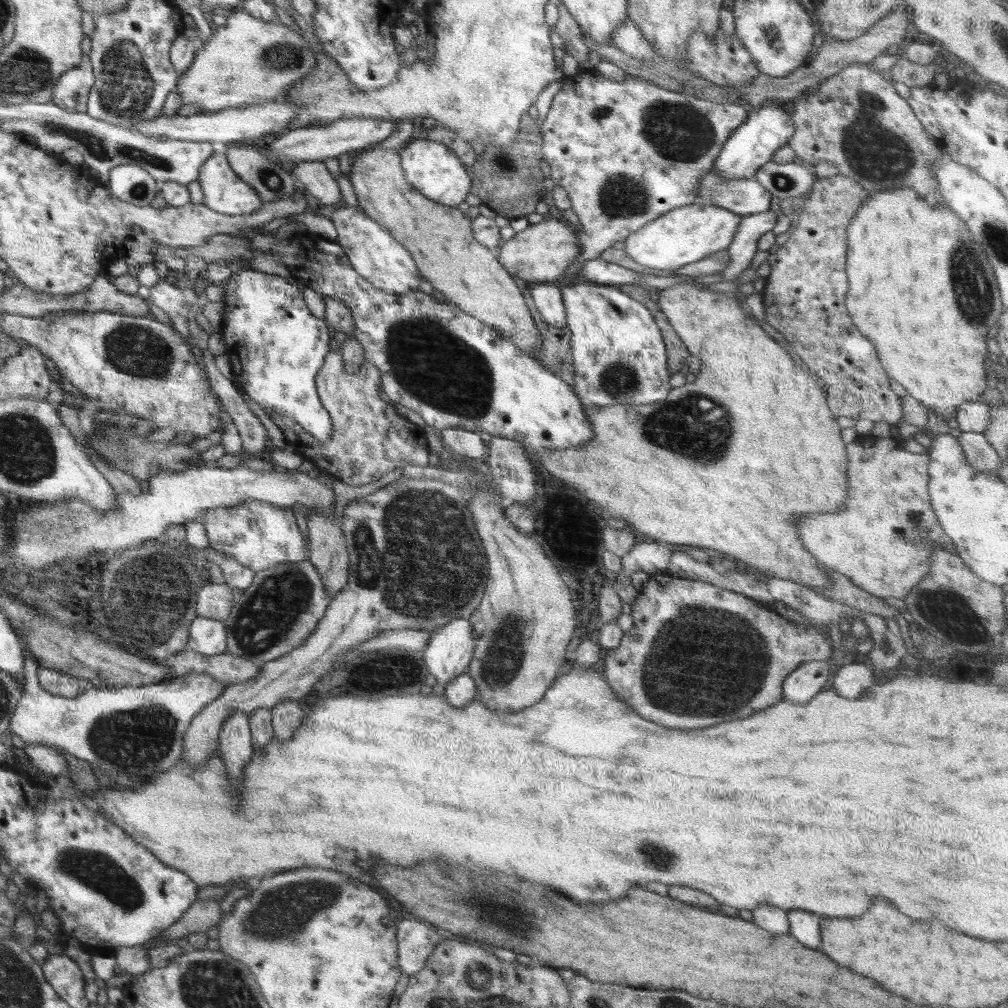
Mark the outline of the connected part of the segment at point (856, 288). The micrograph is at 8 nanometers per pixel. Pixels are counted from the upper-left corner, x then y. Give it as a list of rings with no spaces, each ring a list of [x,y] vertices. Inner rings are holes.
[[[898,187],[896,190],[886,190],[869,194],[869,197],[858,207],[854,218],[846,227],[847,251],[845,271],[848,279],[848,290],[845,296],[845,307],[848,309],[854,326],[873,342],[880,364],[884,367],[886,374],[904,387],[909,396],[922,402],[930,412],[939,419],[950,419],[955,417],[955,408],[964,402],[982,401],[982,394],[987,388],[987,377],[989,375],[989,351],[986,341],[992,336],[992,328],[997,324],[997,318],[1003,311],[1001,294],[992,265],[986,260],[986,253],[980,245],[976,244],[973,234],[966,223],[950,210],[949,206],[942,206],[936,199],[932,206],[930,202],[924,202],[918,198],[915,190],[908,187]]]

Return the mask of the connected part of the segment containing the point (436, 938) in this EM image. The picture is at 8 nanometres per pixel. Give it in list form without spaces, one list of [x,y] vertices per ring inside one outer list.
[[[411,916],[399,922],[397,928],[397,953],[401,972],[407,976],[416,974],[425,965],[432,951],[448,934],[438,928],[420,922]]]

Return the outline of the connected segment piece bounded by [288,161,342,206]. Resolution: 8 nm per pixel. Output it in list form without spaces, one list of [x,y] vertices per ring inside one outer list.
[[[323,161],[299,162],[288,169],[300,189],[318,198],[322,206],[338,204],[342,200],[337,182]]]

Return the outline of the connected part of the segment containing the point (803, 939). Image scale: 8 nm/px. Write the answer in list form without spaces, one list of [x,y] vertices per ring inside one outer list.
[[[790,910],[787,912],[789,922],[789,935],[804,946],[820,948],[822,933],[820,922],[822,917],[806,910]]]

